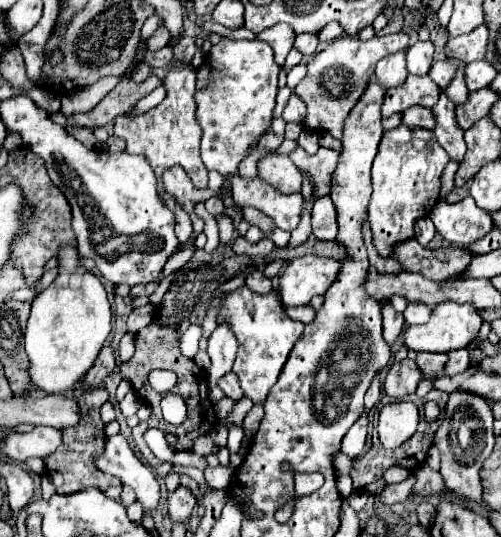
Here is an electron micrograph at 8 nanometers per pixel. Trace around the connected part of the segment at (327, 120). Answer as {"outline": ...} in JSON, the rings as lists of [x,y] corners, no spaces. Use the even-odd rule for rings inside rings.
{"outline":[[[405,33],[373,37],[369,41],[361,41],[359,37],[339,37],[333,39],[321,53],[315,55],[313,61],[307,63],[305,79],[295,87],[295,93],[307,105],[305,125],[313,131],[327,131],[333,139],[341,139],[343,135],[343,121],[353,105],[363,95],[369,77],[375,71],[379,59],[407,49],[409,37]]]}

